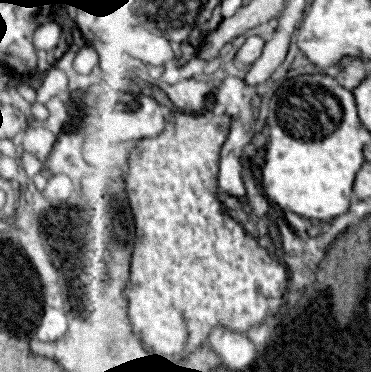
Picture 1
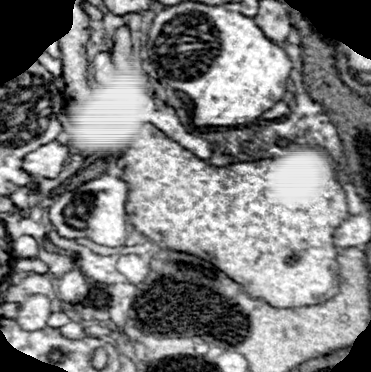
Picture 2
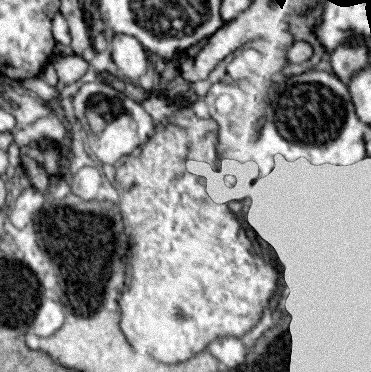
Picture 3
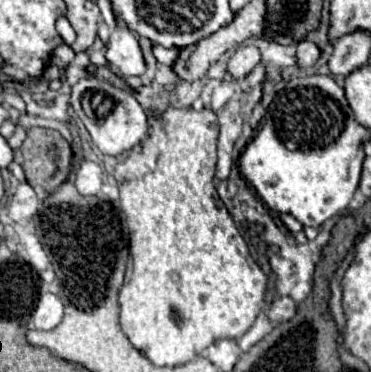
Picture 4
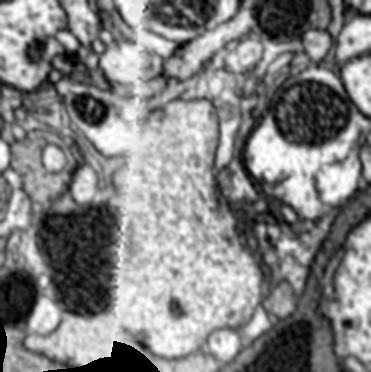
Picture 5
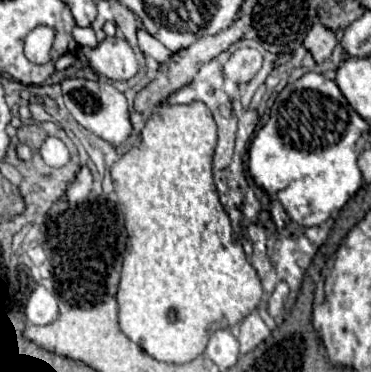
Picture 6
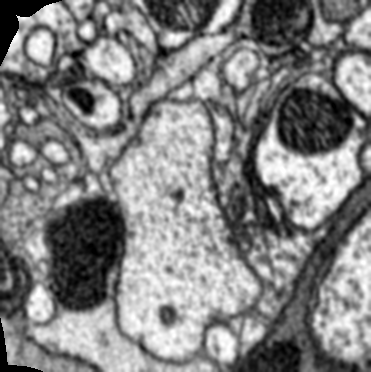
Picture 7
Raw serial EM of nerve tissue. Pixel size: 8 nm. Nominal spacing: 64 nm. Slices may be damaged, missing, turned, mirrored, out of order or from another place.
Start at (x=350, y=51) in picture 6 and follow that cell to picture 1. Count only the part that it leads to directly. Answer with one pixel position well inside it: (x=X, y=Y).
(x=350, y=77)

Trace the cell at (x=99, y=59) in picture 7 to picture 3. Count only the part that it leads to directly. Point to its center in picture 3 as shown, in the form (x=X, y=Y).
(x=128, y=55)

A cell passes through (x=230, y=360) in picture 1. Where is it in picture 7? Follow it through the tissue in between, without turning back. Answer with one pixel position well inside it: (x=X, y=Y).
(x=222, y=346)

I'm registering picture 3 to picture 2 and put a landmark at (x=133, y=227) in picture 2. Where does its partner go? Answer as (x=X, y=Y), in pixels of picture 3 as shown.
(x=122, y=165)

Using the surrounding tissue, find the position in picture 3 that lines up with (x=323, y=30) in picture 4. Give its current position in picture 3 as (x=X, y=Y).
(x=325, y=26)

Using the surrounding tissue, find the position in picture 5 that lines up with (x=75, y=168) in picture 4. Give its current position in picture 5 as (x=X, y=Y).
(x=74, y=174)

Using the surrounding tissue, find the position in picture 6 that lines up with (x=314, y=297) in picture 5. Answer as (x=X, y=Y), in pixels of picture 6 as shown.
(x=313, y=303)

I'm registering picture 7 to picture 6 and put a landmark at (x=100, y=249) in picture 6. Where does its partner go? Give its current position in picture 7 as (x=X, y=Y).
(x=100, y=249)

